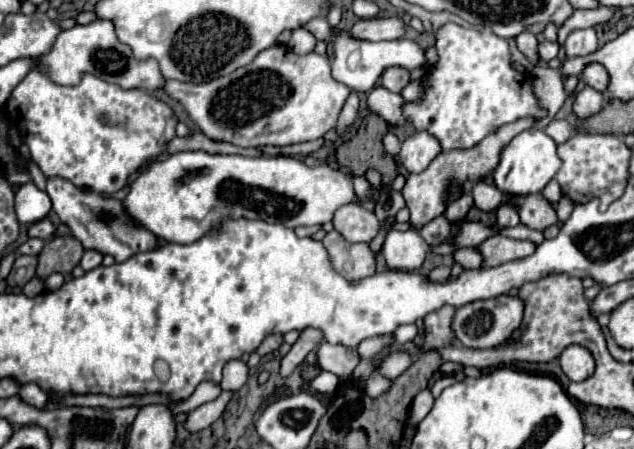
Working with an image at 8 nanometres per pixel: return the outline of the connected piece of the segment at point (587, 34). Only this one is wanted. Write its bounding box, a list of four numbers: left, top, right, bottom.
[566,28,598,56]

